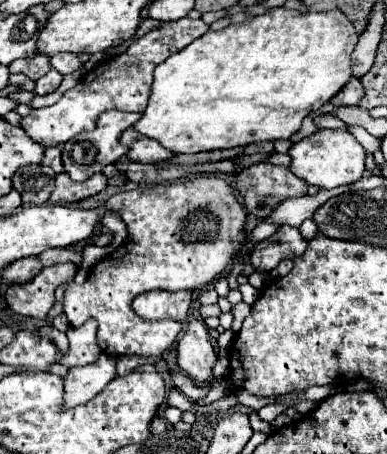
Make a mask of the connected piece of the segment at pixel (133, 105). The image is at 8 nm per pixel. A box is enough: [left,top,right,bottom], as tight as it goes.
[22,18,208,146]

